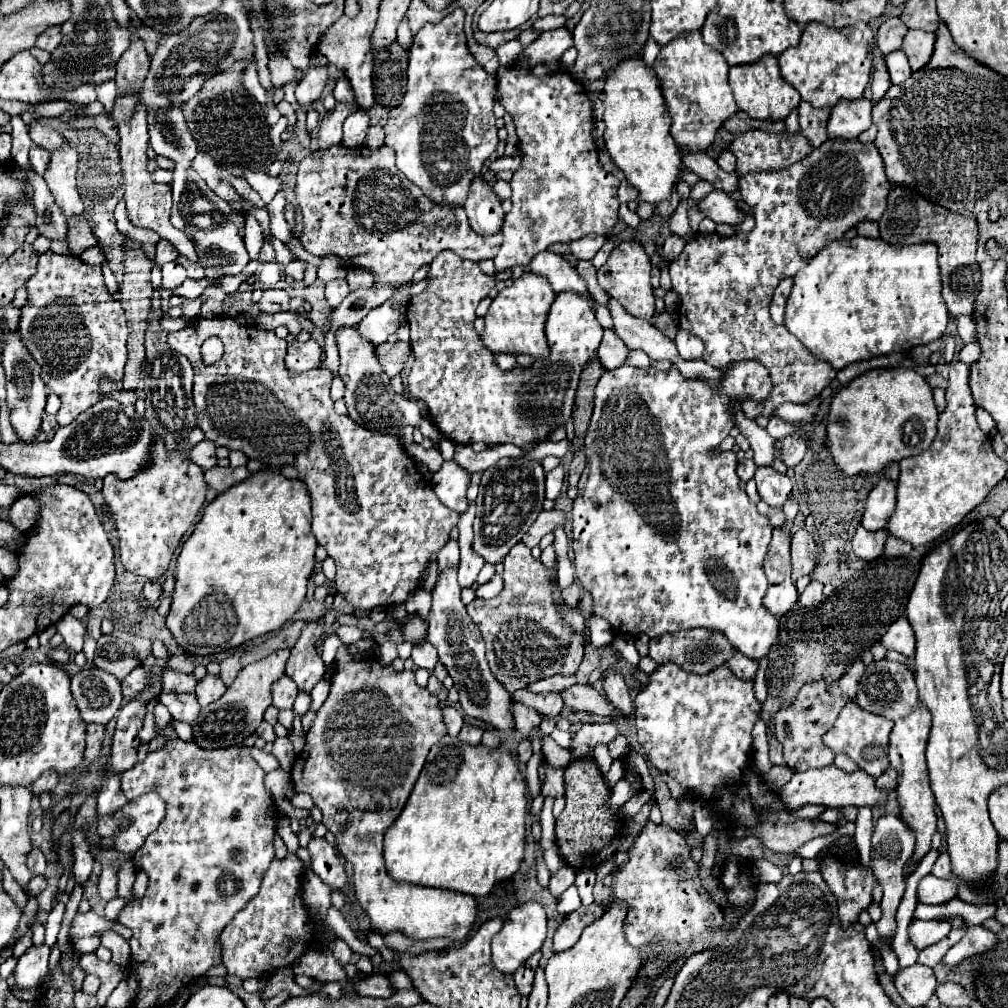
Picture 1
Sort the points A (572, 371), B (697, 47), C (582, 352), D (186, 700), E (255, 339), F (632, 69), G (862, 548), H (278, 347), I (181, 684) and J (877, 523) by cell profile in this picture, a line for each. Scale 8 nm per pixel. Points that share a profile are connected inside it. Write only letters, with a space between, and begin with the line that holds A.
A C
B
D
E H
F
G
I
J

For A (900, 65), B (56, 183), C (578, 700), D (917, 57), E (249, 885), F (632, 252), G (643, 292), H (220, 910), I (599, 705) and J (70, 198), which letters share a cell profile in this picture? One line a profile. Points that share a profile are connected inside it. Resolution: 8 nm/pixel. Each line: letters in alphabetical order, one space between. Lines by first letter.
A
B J
C I
D
E H
F G

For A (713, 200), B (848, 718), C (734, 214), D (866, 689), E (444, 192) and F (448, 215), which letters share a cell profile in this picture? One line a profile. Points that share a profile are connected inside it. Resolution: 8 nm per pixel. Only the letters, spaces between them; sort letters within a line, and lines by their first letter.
A C
B
D
E
F

